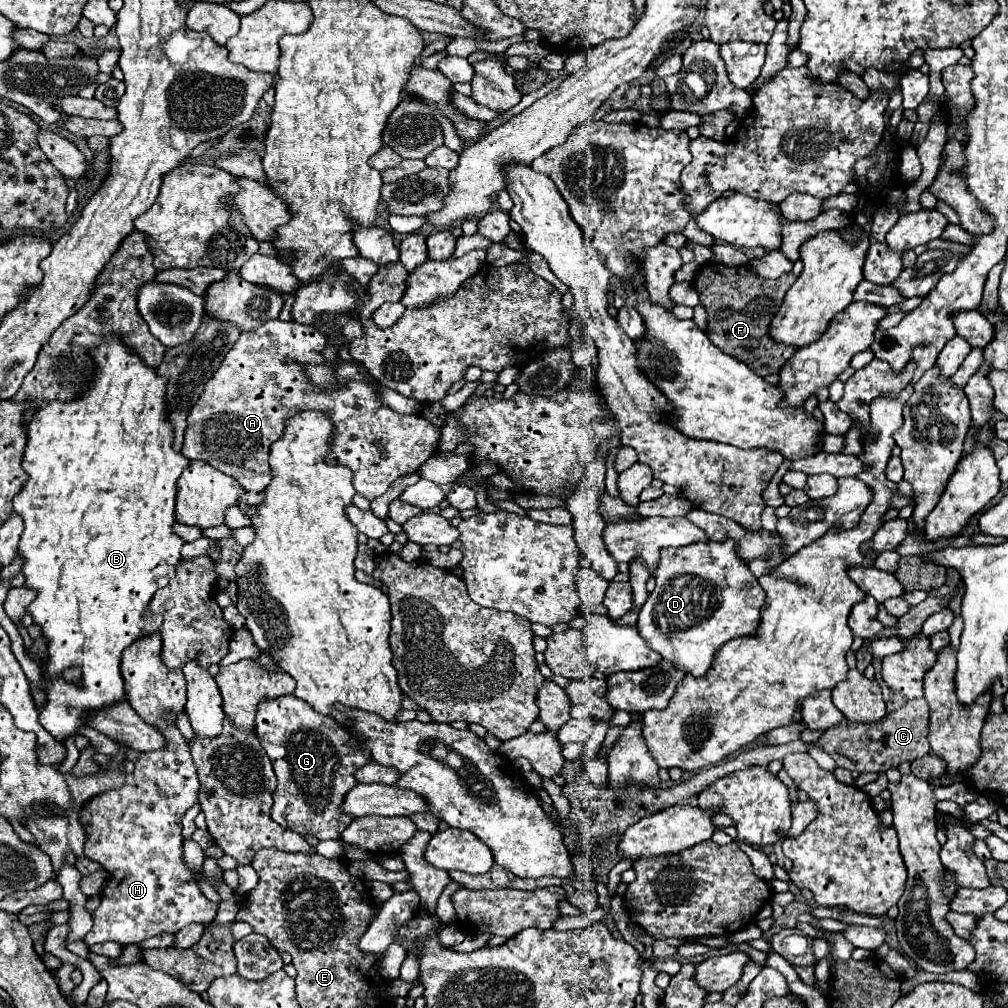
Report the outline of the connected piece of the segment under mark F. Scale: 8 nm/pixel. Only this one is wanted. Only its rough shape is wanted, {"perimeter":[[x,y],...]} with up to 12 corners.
{"perimeter":[[709,262],[695,276],[707,336],[761,378],[795,348],[769,322],[797,278]]}

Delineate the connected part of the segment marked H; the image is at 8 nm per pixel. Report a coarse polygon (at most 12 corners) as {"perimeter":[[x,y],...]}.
{"perimeter":[[189,744],[141,752],[81,810],[109,872],[87,946],[127,946],[219,908],[183,864]]}

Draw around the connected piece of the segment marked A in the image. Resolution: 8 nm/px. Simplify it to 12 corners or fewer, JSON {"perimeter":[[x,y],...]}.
{"perimeter":[[315,326],[241,332],[187,416],[183,456],[247,492],[301,410],[331,418],[327,464],[375,500],[437,450],[361,362],[307,364]]}

